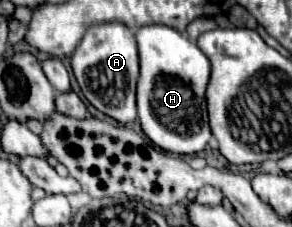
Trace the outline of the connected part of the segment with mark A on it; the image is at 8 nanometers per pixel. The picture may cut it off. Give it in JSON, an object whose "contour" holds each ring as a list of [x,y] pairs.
{"contour":[[[115,21],[115,23],[91,25],[71,57],[71,67],[85,99],[97,111],[109,115],[121,125],[137,119],[135,85],[139,77],[139,53],[135,35],[125,23]]]}

